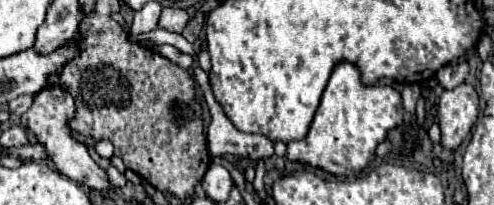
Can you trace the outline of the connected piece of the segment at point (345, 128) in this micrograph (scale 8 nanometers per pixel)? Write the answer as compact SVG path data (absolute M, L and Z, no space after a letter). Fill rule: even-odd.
M338 62L330 74L308 134L288 144L288 158L318 166L336 176L354 176L366 168L376 146L386 138L386 132L402 124L402 116L400 92L392 86L366 86L354 64Z

